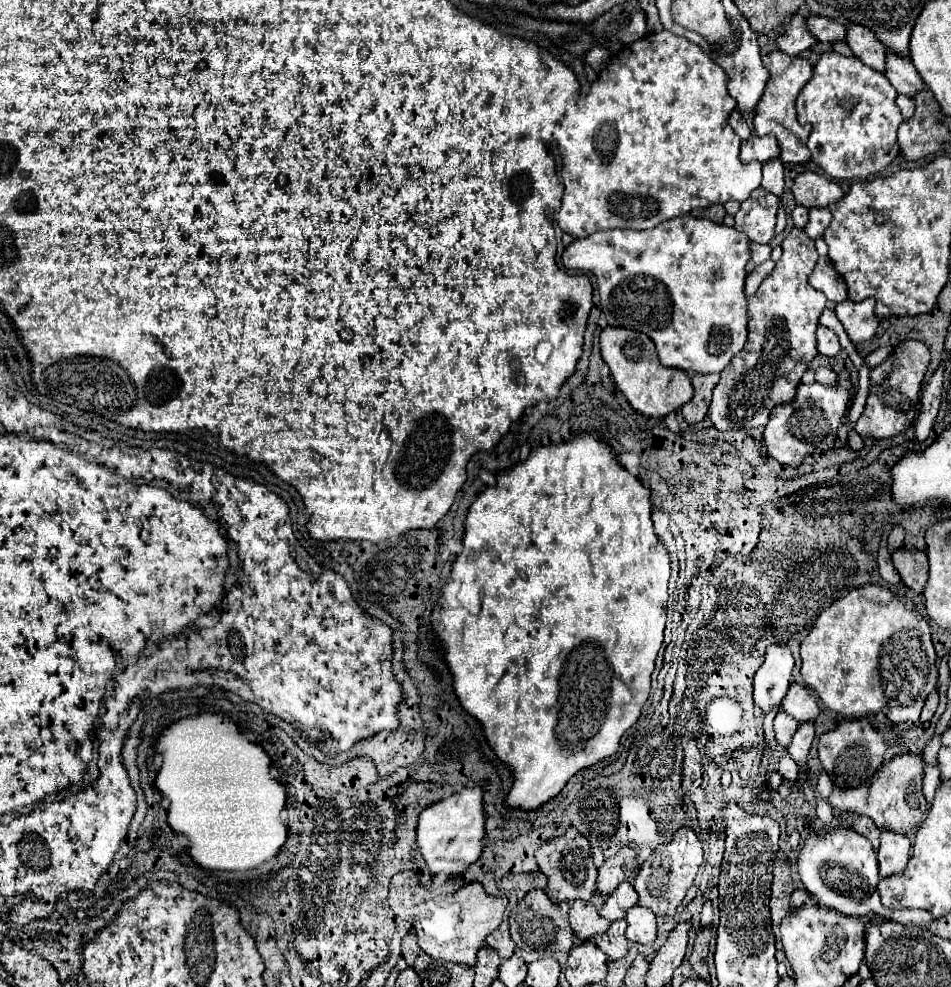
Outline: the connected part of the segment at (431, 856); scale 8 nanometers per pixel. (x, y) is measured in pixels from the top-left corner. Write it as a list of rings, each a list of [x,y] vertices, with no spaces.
[[[482,786],[462,788],[450,798],[440,800],[420,812],[416,826],[416,846],[426,862],[426,870],[432,876],[448,874],[450,878],[460,878],[468,870],[468,866],[480,858],[482,840],[486,836],[482,792]]]

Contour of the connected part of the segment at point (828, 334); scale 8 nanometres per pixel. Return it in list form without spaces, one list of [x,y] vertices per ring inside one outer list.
[[[818,326],[818,352],[822,356],[836,356],[840,352],[840,342],[838,342],[838,336],[826,328],[826,326]]]

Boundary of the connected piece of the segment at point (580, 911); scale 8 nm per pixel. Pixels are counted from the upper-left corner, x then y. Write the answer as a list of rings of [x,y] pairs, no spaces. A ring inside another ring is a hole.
[[[594,894],[592,900],[574,900],[570,906],[570,924],[580,942],[592,940],[592,936],[606,932],[610,926],[608,920],[600,916],[600,908],[604,904],[604,898],[600,894]]]

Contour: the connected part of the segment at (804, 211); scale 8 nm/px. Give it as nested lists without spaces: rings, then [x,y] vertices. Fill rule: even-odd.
[[[798,204],[798,206],[792,210],[792,220],[794,220],[794,226],[804,228],[804,226],[806,226],[806,222],[808,222],[808,208]]]

